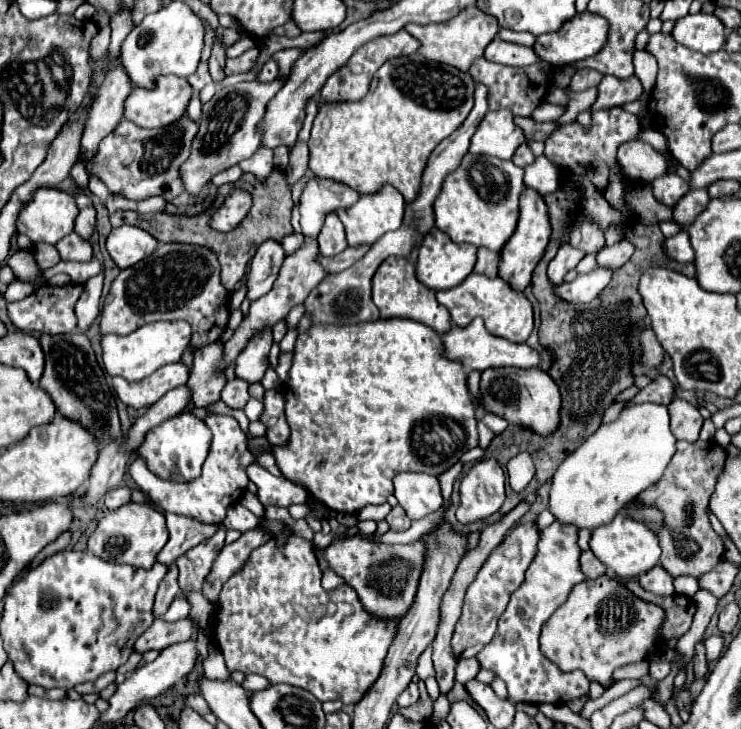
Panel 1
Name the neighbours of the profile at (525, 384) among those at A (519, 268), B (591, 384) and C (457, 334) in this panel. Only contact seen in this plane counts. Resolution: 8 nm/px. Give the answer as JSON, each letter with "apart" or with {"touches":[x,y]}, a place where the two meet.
{"A":"apart","B":{"touches":[559,413]},"C":{"touches":[511,366]}}

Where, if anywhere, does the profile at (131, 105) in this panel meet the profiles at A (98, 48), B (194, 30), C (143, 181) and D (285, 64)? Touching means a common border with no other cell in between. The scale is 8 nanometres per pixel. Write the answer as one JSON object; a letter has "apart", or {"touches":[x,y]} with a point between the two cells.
{"A":"apart","B":{"touches":[159,76]},"C":{"touches":[152,128]},"D":"apart"}

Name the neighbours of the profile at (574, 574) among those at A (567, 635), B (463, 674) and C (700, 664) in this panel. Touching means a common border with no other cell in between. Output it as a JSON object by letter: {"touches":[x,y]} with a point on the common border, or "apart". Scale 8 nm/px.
{"A":{"touches":[540,633]},"B":{"touches":[478,662]},"C":"apart"}

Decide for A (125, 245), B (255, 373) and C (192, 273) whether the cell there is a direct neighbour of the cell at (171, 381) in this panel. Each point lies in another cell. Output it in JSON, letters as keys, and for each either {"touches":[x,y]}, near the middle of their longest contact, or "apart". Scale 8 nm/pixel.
{"A":"apart","B":"apart","C":{"touches":[185,364]}}

